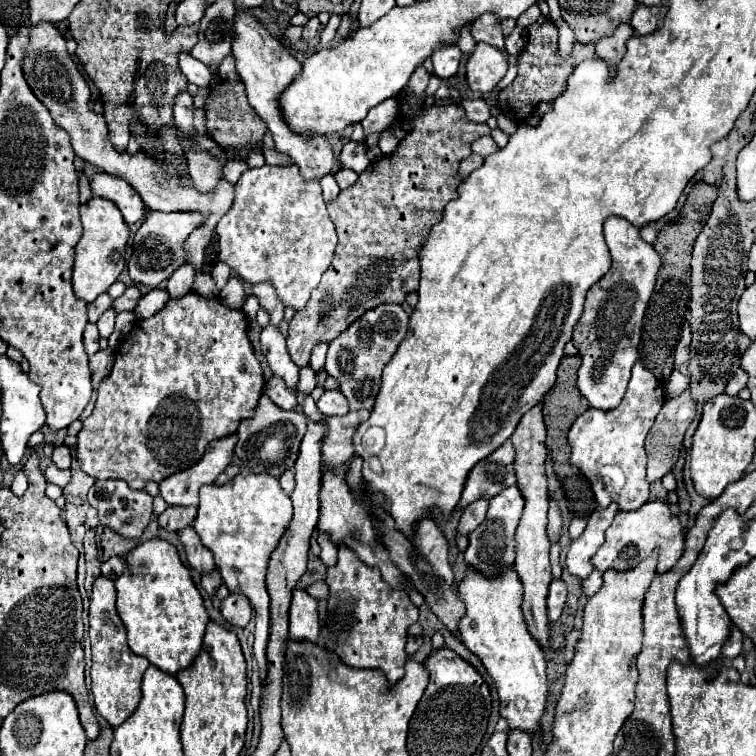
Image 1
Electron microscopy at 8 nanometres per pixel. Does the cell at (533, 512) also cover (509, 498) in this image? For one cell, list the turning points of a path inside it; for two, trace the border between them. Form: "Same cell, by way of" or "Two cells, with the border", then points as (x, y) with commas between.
Two cells, with the border (514, 566), (515, 530), (520, 522), (524, 508), (524, 498), (516, 484)

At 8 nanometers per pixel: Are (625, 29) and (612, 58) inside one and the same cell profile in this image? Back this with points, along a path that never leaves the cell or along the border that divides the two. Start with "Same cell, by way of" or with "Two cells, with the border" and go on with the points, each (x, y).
Same cell, by way of (620, 50), (616, 58)

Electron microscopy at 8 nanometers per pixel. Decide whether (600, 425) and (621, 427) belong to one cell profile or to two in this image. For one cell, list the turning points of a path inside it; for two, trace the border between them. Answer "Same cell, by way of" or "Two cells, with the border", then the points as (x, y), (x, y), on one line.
Same cell, by way of (611, 437)

